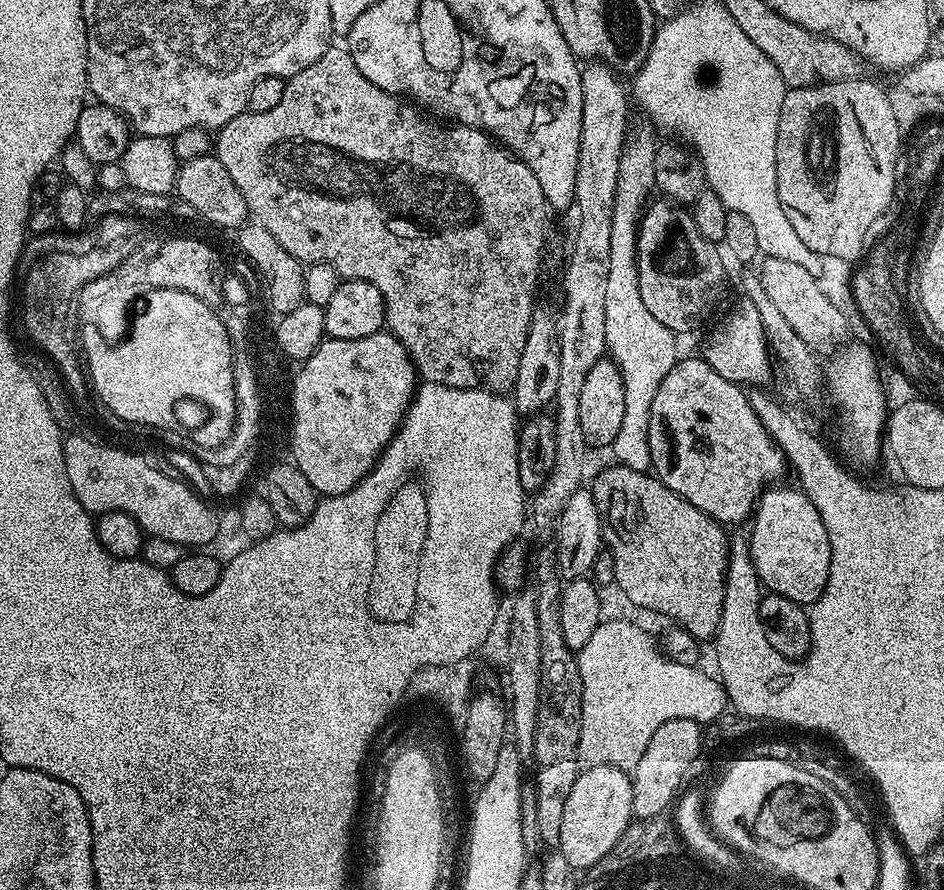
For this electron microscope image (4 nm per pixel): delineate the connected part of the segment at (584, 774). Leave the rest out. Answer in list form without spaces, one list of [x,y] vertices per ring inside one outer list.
[[[599,762],[593,768],[586,767],[579,773],[573,789],[566,798],[565,809],[562,813],[562,826],[558,852],[562,860],[573,870],[591,870],[598,862],[596,846],[606,846],[604,840],[604,806],[612,798],[612,790],[616,786],[614,767],[607,762]]]

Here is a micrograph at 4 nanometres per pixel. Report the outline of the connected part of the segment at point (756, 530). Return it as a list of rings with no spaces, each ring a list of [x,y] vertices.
[[[796,486],[780,487],[769,488],[761,496],[754,513],[752,541],[748,544],[752,551],[750,563],[756,570],[757,580],[768,592],[777,592],[782,598],[790,598],[790,602],[809,606],[822,595],[827,585],[832,543],[808,493]]]

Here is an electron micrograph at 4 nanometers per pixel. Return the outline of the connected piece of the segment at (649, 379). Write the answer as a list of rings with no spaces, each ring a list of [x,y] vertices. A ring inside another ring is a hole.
[[[644,136],[627,141],[620,158],[620,177],[616,183],[616,201],[612,207],[610,228],[610,258],[606,266],[606,348],[615,360],[624,383],[626,414],[622,414],[622,426],[618,438],[610,445],[610,452],[616,455],[615,463],[635,472],[648,472],[652,467],[648,427],[650,406],[654,406],[654,394],[662,386],[662,378],[670,374],[676,365],[677,333],[671,332],[642,302],[642,290],[638,290],[638,266],[636,265],[636,229],[645,211],[644,199],[653,191],[653,168],[658,146]],[[624,444],[628,444],[624,448]],[[628,456],[636,460],[631,460]]]

